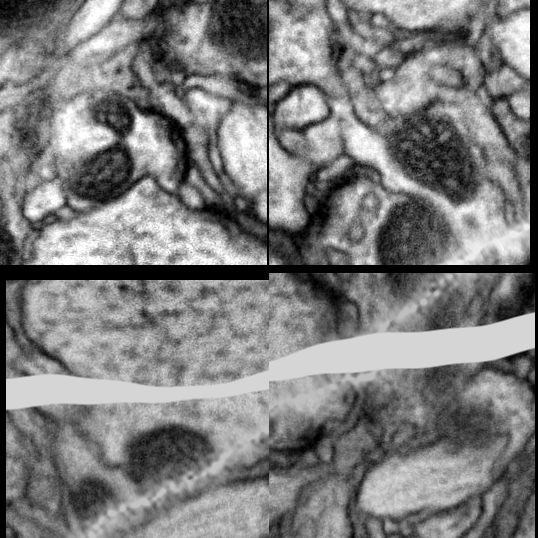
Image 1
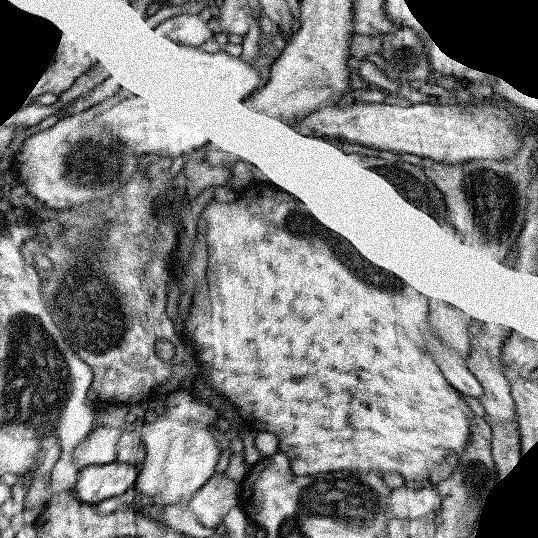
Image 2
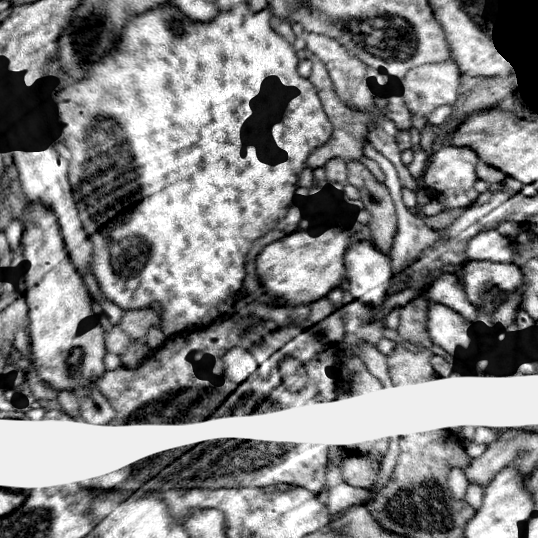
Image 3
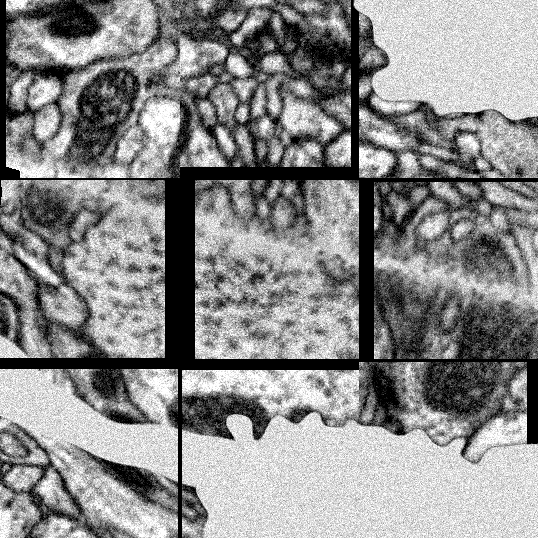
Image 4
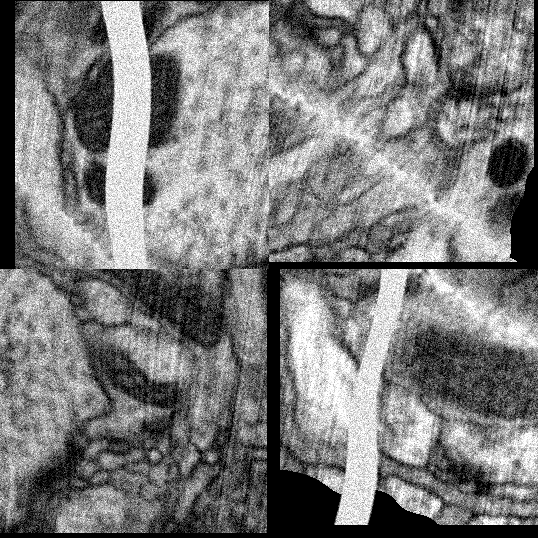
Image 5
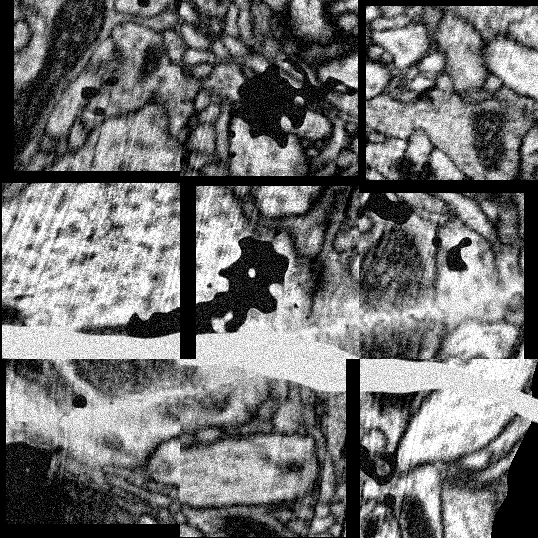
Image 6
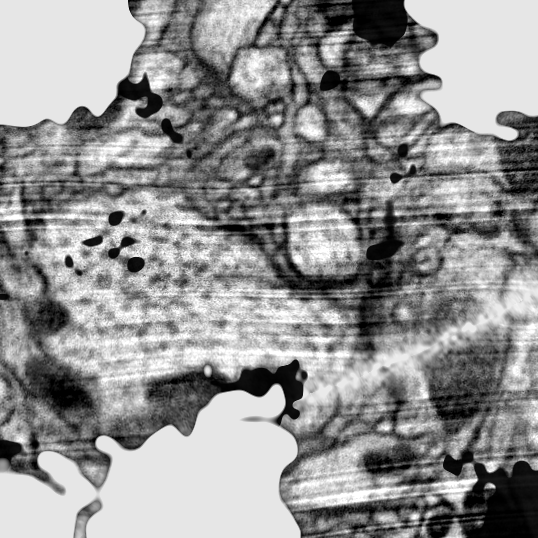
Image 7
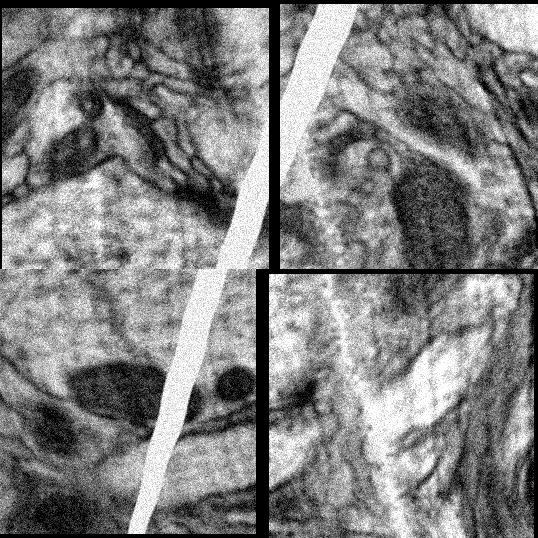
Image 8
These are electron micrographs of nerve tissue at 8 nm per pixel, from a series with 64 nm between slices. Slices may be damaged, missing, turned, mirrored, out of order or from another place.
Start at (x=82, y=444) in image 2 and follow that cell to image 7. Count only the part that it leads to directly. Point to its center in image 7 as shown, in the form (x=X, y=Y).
(x=322, y=179)

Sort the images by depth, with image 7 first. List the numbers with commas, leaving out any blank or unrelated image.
7, 3, 6, 4, 5, 8, 1, 2

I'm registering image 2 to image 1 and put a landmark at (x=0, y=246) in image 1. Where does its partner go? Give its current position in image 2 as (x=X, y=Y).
(x=478, y=482)

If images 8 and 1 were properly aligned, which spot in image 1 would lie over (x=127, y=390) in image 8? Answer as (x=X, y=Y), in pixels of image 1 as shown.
(x=172, y=462)

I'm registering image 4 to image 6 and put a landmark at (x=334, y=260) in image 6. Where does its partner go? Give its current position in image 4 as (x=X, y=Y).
(x=413, y=317)

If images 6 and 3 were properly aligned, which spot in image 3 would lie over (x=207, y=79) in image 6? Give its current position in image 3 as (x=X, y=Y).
(x=374, y=190)

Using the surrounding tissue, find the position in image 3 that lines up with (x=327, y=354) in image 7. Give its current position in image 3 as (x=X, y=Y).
(x=184, y=293)

